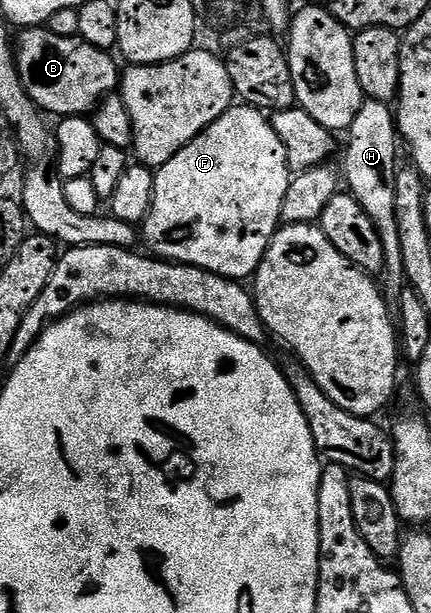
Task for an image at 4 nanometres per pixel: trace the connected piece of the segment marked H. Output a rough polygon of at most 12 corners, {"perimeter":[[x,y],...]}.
{"perimeter":[[365,100],[346,133],[342,175],[384,246],[388,319],[405,328],[396,223],[397,122]]}

